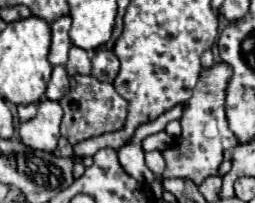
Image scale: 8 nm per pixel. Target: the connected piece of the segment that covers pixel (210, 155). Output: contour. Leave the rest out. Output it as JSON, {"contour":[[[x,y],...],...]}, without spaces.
{"contour":[[[218,62],[212,68],[206,68],[200,72],[198,84],[196,84],[190,100],[184,102],[184,110],[182,110],[182,118],[180,118],[182,134],[176,140],[178,144],[162,152],[162,156],[166,160],[166,170],[162,172],[162,178],[188,178],[194,184],[202,184],[208,176],[216,174],[218,166],[222,164],[224,146],[238,144],[234,132],[228,128],[226,106],[224,106],[230,76],[232,76],[232,68],[224,62]]]}

